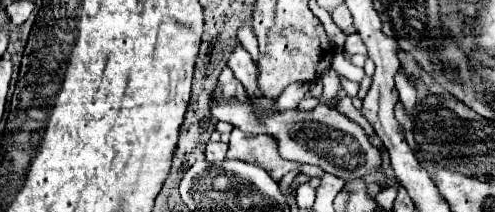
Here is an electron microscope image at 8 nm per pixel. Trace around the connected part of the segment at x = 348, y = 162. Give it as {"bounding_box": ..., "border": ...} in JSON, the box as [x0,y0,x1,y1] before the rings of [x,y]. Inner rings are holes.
{"bounding_box":[211,67,381,181],"border":[[[225,67],[219,75],[219,81],[217,81],[217,87],[213,91],[213,109],[211,113],[219,119],[219,121],[227,121],[235,127],[241,127],[241,131],[245,133],[265,133],[265,135],[271,135],[277,145],[279,145],[279,153],[283,159],[289,159],[289,161],[297,161],[297,163],[307,163],[307,165],[319,165],[325,173],[331,173],[335,177],[341,177],[345,181],[351,181],[351,179],[359,179],[363,175],[369,175],[369,173],[375,173],[381,165],[381,153],[379,149],[375,149],[371,143],[365,143],[367,141],[367,135],[365,131],[359,127],[359,125],[349,125],[353,121],[349,121],[345,115],[341,115],[337,109],[331,109],[327,107],[325,103],[317,105],[313,111],[303,111],[303,109],[287,109],[287,111],[277,111],[275,107],[271,109],[265,109],[265,111],[259,111],[259,109],[253,109],[249,103],[249,97],[243,89],[243,85],[235,79],[233,71],[229,71],[229,67]]]}

